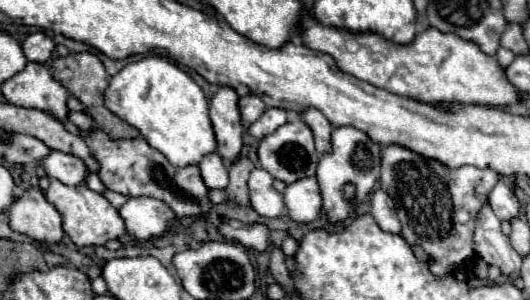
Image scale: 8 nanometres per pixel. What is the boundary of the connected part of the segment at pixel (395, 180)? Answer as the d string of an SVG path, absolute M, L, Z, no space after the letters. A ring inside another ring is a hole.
M402 146L382 148L382 174L380 186L392 196L396 214L402 224L402 238L414 246L420 244L430 256L428 268L436 278L452 276L458 266L474 260L472 232L478 212L488 204L488 194L498 182L498 174L490 168L480 170L474 166L462 166L458 170L446 168L436 160L402 150ZM422 174L422 182L416 182ZM436 196L436 198L434 198Z

